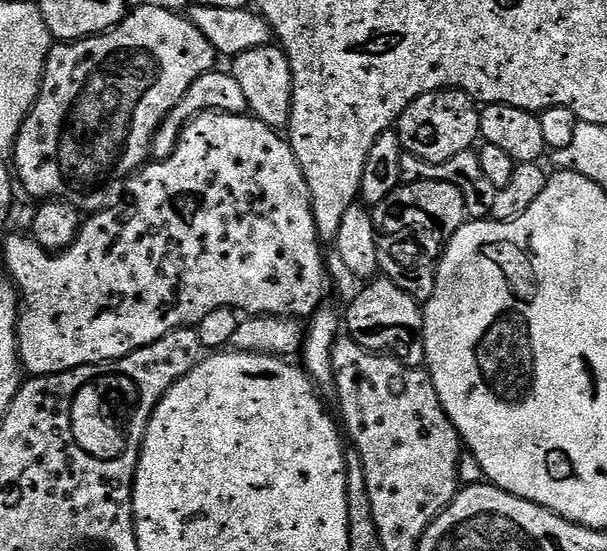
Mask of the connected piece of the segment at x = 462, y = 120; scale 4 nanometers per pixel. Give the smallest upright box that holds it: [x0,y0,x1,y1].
[398,90,480,162]

